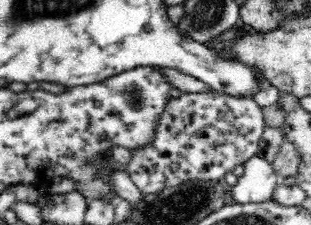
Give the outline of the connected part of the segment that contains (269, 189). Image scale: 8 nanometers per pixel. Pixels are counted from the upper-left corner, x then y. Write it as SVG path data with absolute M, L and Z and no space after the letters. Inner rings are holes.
M254 156L244 162L244 175L232 187L232 198L237 204L262 203L272 200L278 182L272 164Z

